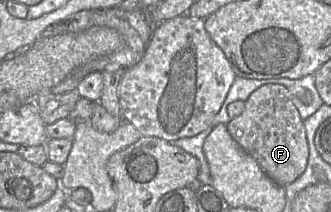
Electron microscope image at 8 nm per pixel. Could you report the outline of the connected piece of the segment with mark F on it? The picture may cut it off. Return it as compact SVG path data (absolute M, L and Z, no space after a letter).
M267 84L253 91L245 101L244 111L232 118L226 126L239 146L252 156L267 176L278 185L287 186L305 171L309 146L304 121L285 86Z

